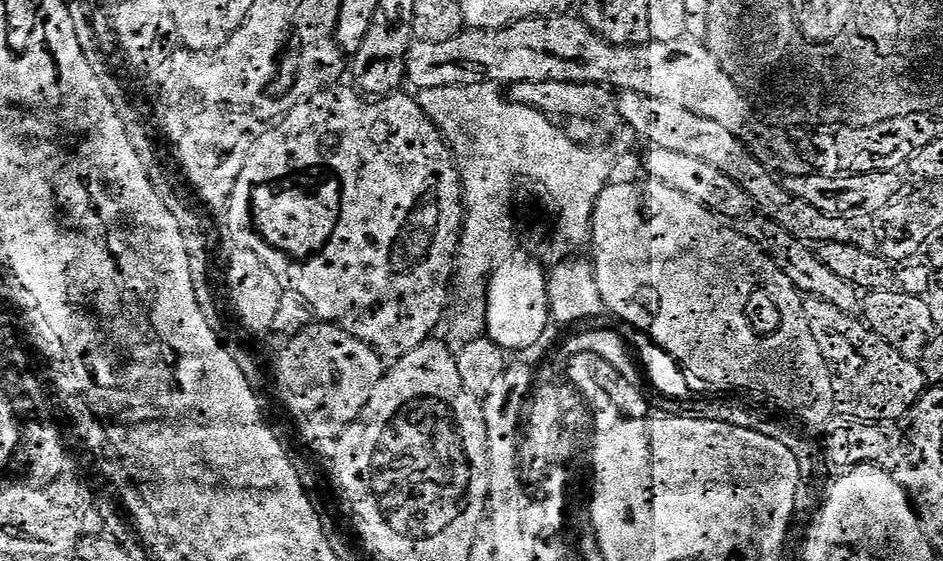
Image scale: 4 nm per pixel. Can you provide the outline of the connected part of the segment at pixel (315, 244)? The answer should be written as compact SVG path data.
M330 87L295 104L276 124L280 124L277 128L269 127L267 132L256 138L233 194L236 195L236 204L248 204L248 208L252 208L252 216L260 220L260 232L264 232L276 248L284 248L284 252L292 252L292 256L300 256L300 260L304 260L304 268L300 268L300 290L296 296L312 307L316 315L313 317L326 324L337 324L343 332L368 344L381 357L388 359L389 356L389 361L395 362L429 340L444 316L444 307L448 304L448 283L454 280L460 233L464 227L464 189L455 155L439 128L424 113L421 101L416 101L412 96L391 94L372 102L376 104L367 104L368 100L359 91L351 92L340 87Z

